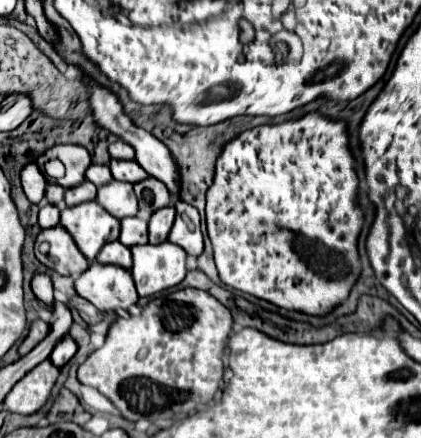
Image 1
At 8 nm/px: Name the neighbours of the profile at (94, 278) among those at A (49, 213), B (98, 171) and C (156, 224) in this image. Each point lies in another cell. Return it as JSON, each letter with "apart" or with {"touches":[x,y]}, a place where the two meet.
{"A":"apart","B":"apart","C":"apart"}

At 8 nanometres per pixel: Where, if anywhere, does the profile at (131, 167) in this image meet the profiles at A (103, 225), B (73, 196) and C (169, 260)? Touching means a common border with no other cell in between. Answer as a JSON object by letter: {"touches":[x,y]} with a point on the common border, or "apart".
{"A":"apart","B":"apart","C":"apart"}

